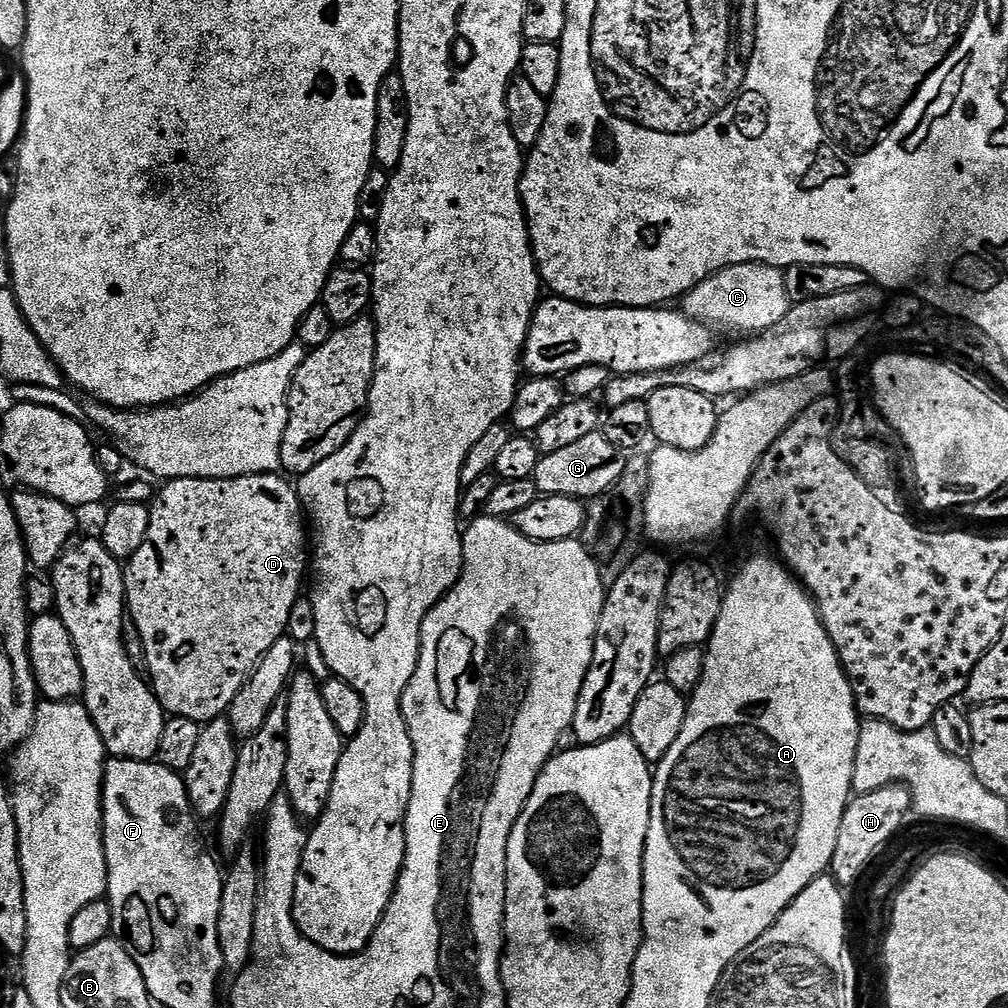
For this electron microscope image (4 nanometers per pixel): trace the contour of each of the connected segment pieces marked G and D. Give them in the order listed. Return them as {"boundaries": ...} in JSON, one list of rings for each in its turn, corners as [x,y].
{"boundaries":[[[[597,431],[555,454],[541,456],[531,480],[536,483],[536,491],[541,497],[569,496],[587,502],[618,482],[625,459],[625,453]]],[[[263,472],[229,480],[170,480],[161,487],[164,488],[161,492],[159,489],[155,493],[151,501],[150,530],[146,530],[146,542],[142,542],[138,554],[134,554],[124,568],[124,599],[127,615],[134,626],[138,626],[142,646],[146,646],[150,687],[168,716],[181,716],[201,722],[223,717],[256,663],[263,658],[266,650],[270,650],[270,646],[274,646],[276,640],[285,635],[290,610],[302,596],[300,583],[306,580],[306,520],[295,487],[291,483],[288,485],[283,478],[280,474]]]]}

